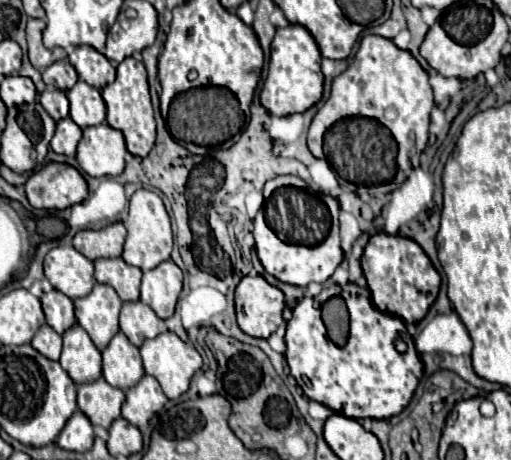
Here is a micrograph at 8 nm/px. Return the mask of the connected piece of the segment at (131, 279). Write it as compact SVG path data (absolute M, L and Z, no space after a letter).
M100 258L94 262L96 280L108 284L116 290L120 300L140 298L140 278L142 270L126 264L122 258Z

